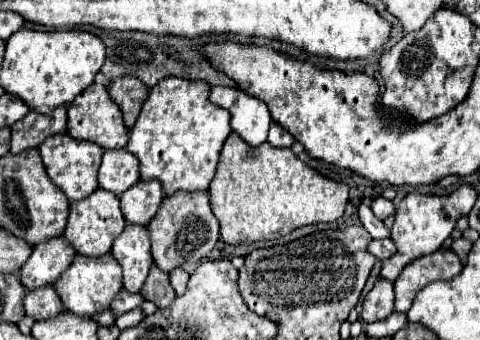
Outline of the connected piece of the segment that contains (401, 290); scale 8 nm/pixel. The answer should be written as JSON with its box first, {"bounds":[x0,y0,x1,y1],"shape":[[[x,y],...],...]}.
{"bounds":[394,248,462,312],"shape":[[[440,248],[430,256],[410,262],[394,282],[396,310],[408,312],[414,296],[434,280],[450,280],[462,270],[460,258],[452,248]]]}

